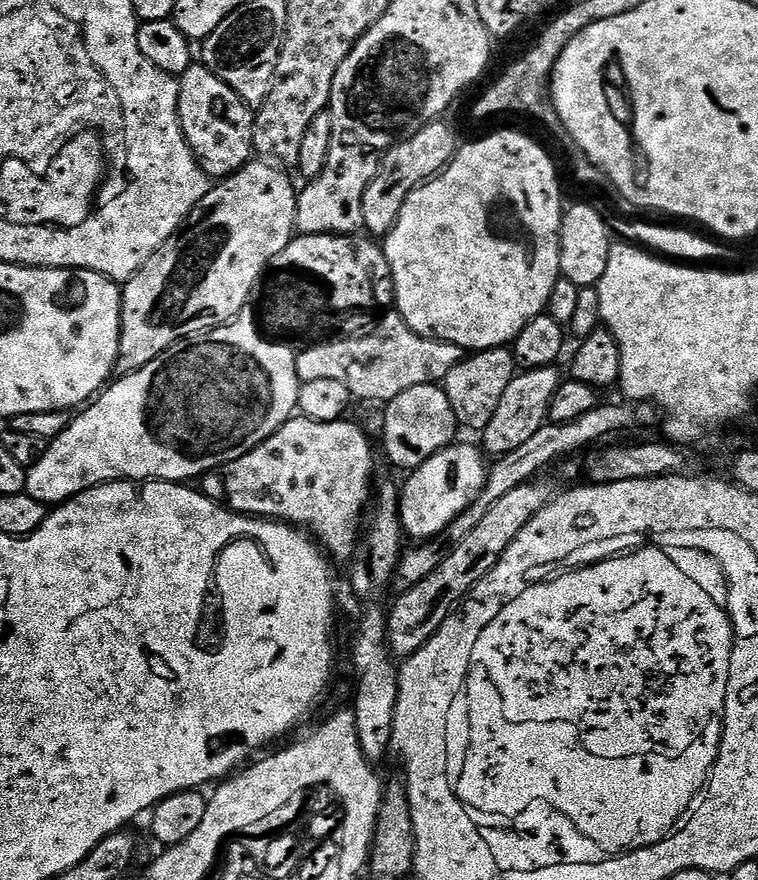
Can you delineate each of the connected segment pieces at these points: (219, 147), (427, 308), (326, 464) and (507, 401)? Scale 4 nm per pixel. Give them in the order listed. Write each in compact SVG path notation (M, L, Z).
M193 62L179 77L180 101L178 114L190 150L195 154L200 168L210 178L227 178L240 171L253 159L252 121L253 109L240 101L238 94L226 86L203 63Z
M496 132L493 136L484 136L473 144L459 149L452 163L440 175L422 185L402 206L398 222L389 236L383 237L384 257L392 271L392 295L395 311L418 334L431 340L445 340L454 346L471 350L473 353L485 352L488 348L503 348L515 341L516 335L532 319L541 315L548 307L550 290L554 290L560 275L560 180L556 177L556 168L548 157L548 152L540 144L535 144L528 136L520 132Z
M297 415L285 422L275 434L266 438L266 442L250 450L250 454L242 454L242 458L230 462L223 469L223 499L227 507L239 512L241 516L274 520L307 530L333 561L351 561L362 536L362 517L374 492L374 479L372 480L372 444L368 441L367 434L350 421L351 419L345 418L334 422L314 422Z
M555 367L524 370L512 379L510 386L506 386L506 394L502 394L502 402L498 402L498 410L494 410L494 418L490 418L490 426L486 426L482 433L482 448L489 457L510 454L518 450L522 442L530 442L530 437L538 434L547 421L550 402L562 383L562 376L556 371Z

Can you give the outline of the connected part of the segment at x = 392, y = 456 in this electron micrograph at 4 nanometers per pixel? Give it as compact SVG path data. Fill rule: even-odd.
M440 384L414 386L414 390L406 390L398 394L398 398L387 401L385 408L388 409L384 412L384 452L388 455L389 462L396 468L408 468L407 470L420 468L427 460L434 458L434 454L449 447L457 439L456 415L450 406L450 398L446 398Z

